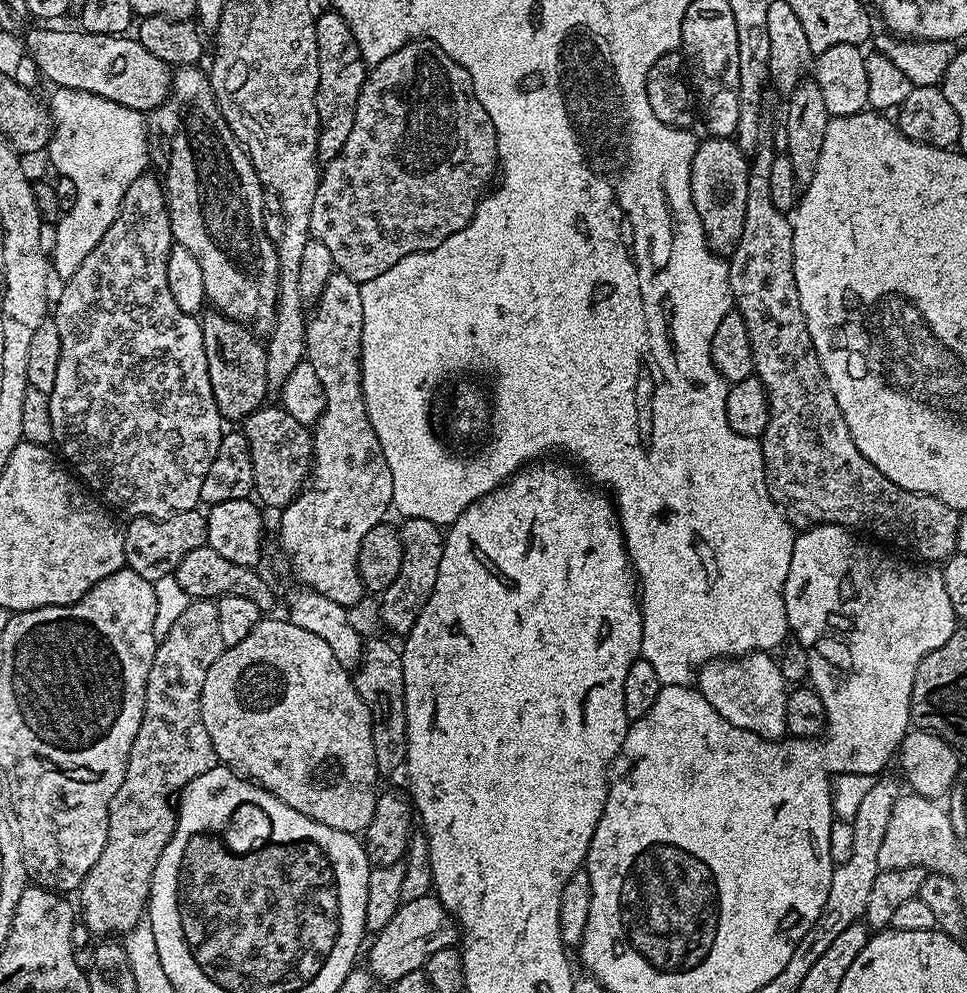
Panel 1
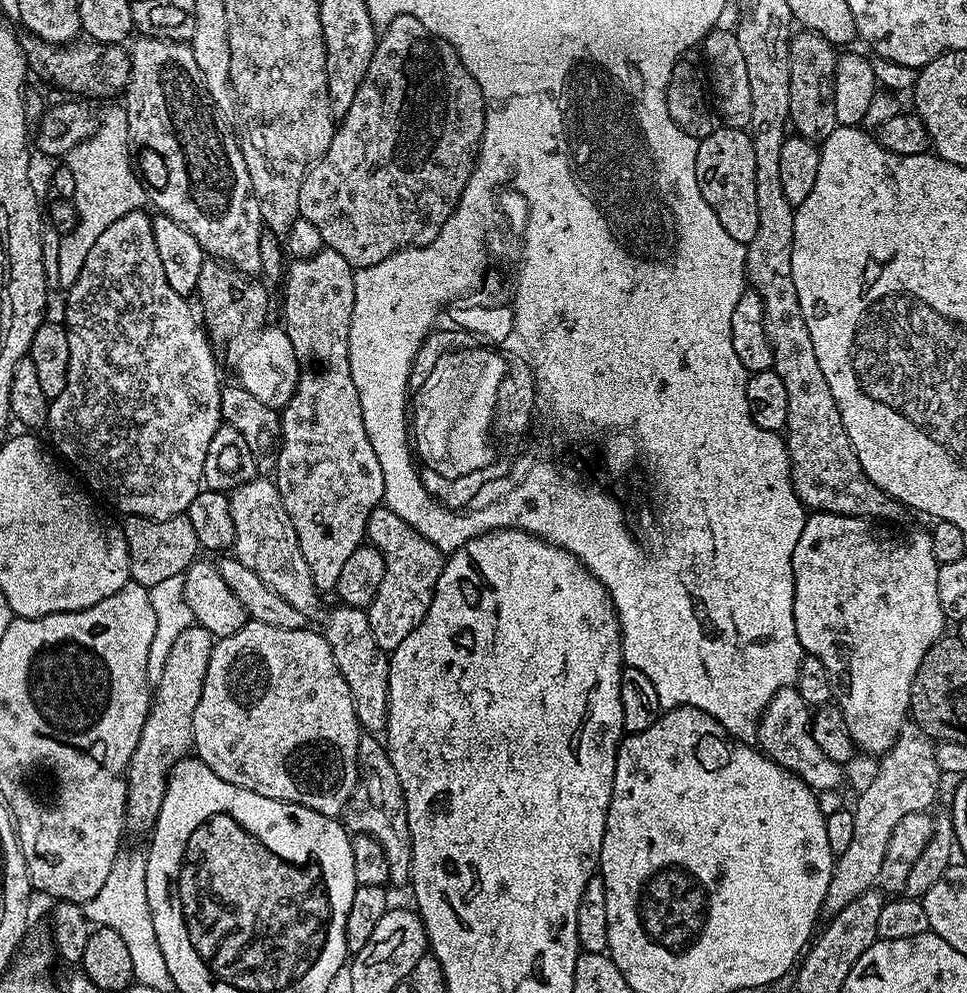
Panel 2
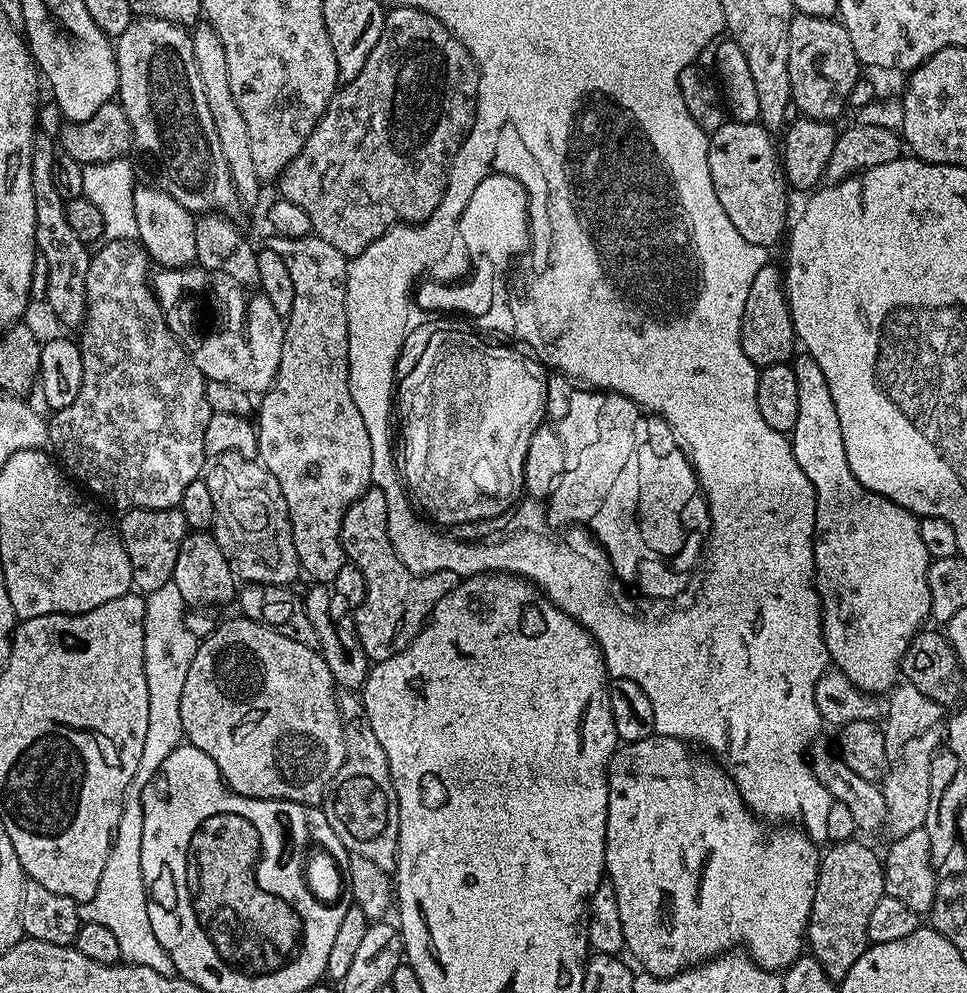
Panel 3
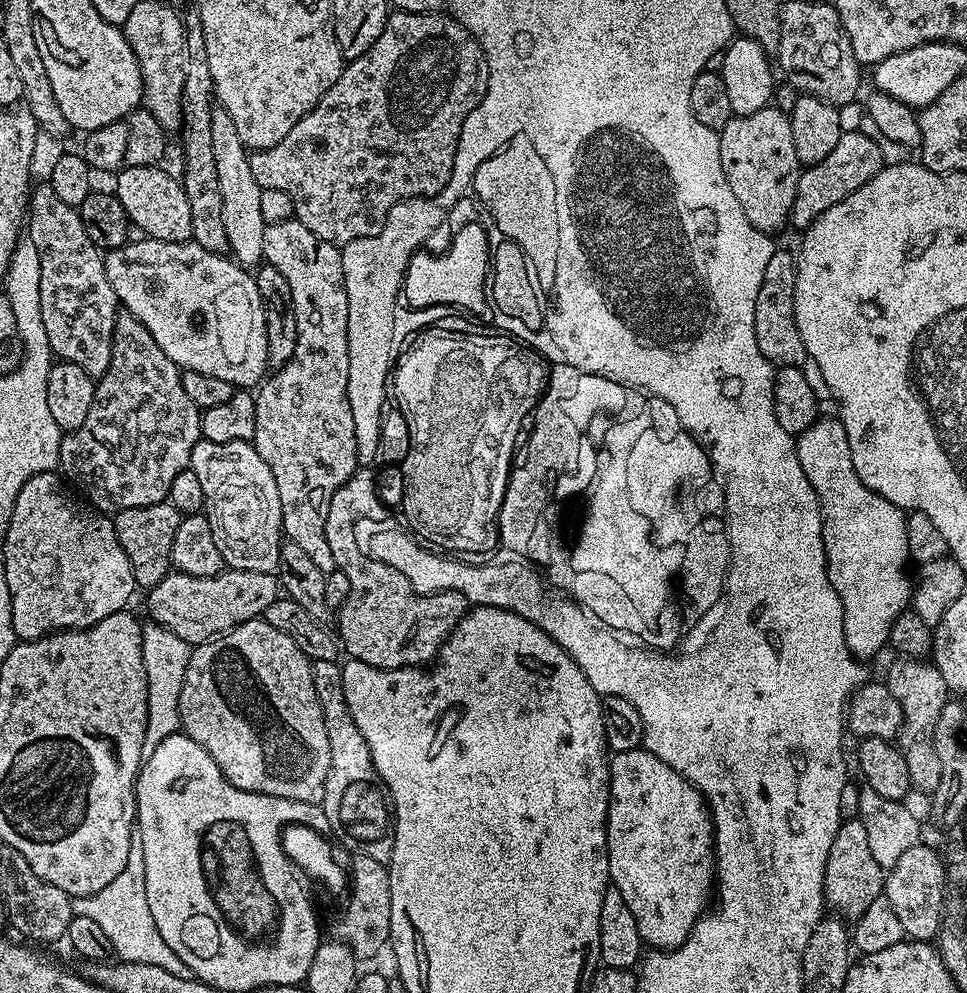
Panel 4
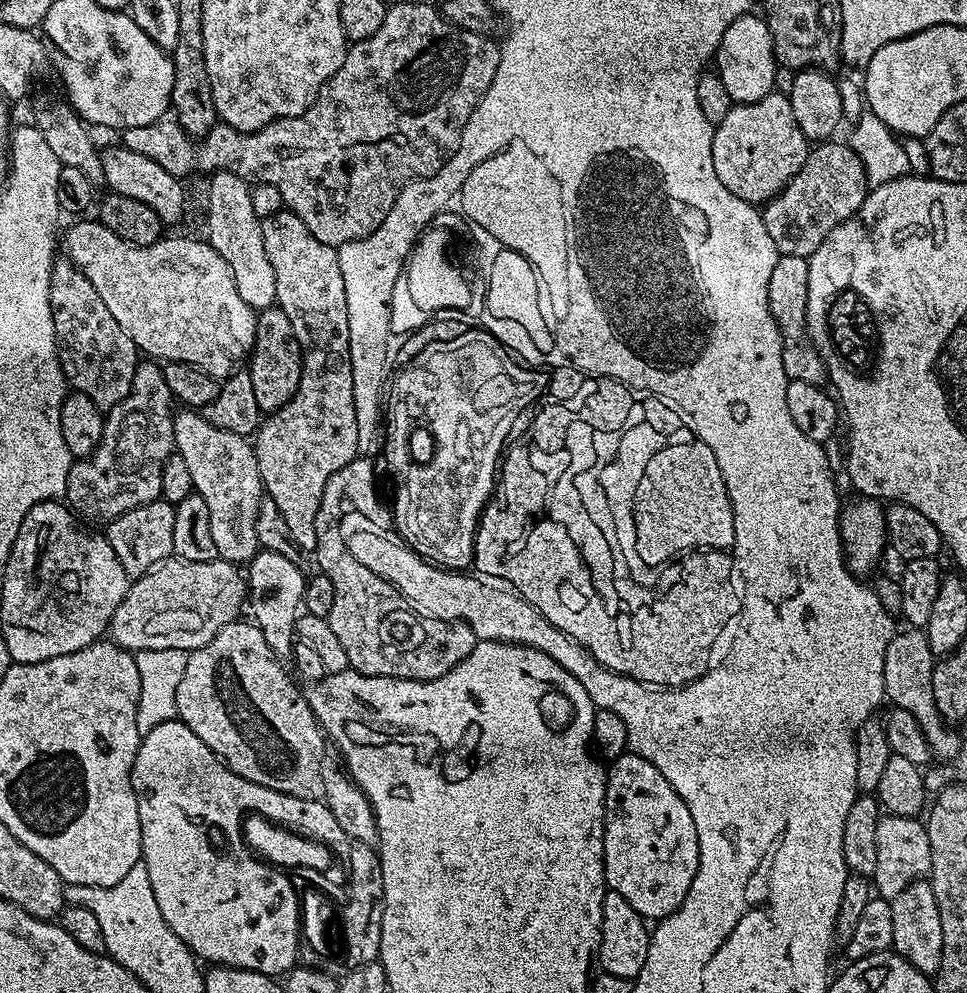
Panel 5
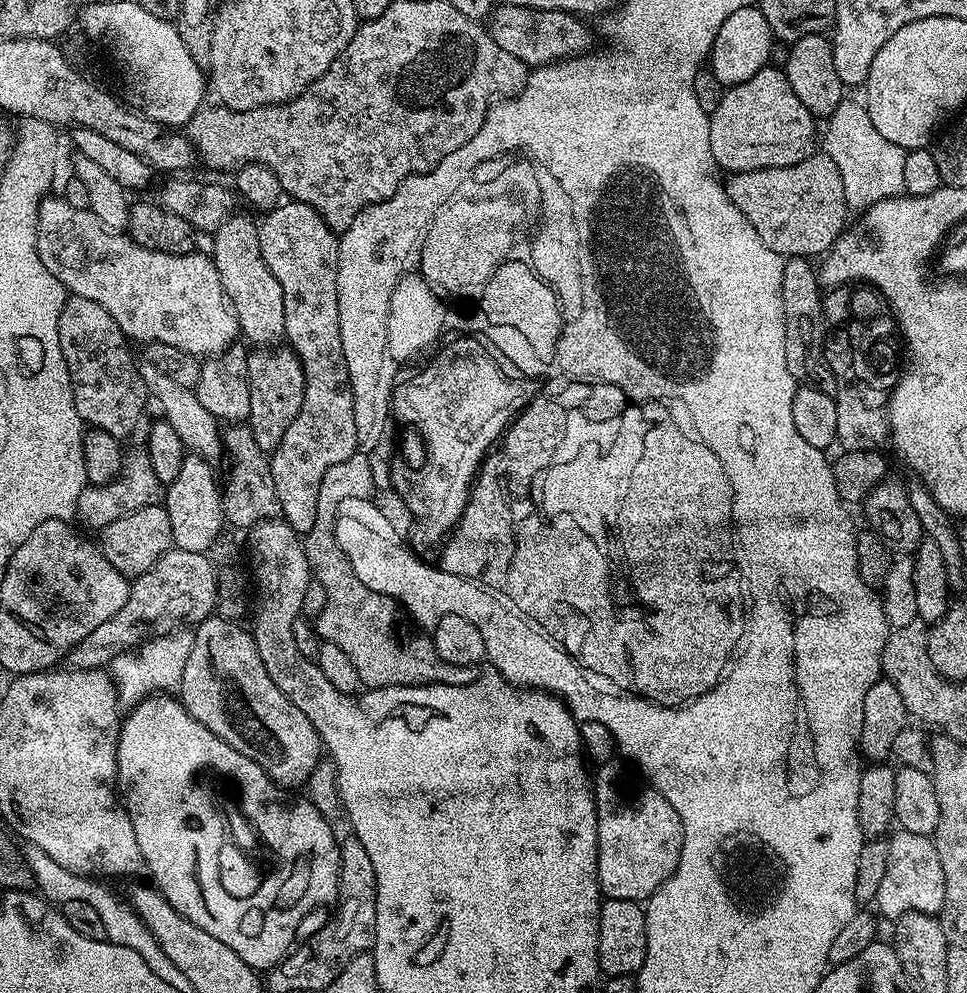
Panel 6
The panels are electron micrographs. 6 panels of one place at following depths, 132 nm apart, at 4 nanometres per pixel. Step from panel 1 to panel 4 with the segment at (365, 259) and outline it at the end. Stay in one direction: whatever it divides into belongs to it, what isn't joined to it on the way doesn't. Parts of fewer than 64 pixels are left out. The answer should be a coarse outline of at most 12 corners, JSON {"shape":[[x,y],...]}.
{"shape":[[393,11],[260,188],[343,246],[450,182],[480,43]]}

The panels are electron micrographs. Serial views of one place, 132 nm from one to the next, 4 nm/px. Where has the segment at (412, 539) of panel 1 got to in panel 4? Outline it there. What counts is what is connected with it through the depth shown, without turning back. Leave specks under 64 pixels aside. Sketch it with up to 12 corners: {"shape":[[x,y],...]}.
{"shape":[[368,468],[334,494],[330,554],[350,578],[338,640],[372,668],[424,666],[470,610],[418,595],[373,560],[356,519],[380,512]]}

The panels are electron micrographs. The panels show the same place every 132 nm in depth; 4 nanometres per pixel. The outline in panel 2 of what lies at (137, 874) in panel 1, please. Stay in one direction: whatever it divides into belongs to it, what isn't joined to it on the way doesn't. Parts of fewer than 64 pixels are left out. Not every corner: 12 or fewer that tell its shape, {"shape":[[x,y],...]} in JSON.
{"shape":[[182,630],[126,773],[124,815],[151,833],[193,751],[214,637]]}

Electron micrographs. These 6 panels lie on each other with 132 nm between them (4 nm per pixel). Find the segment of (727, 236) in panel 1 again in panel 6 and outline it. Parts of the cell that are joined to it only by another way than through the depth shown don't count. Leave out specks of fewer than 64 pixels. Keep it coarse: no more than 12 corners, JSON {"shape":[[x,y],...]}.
{"shape":[[783,67],[731,85],[708,121],[728,174],[794,166],[817,117]]}

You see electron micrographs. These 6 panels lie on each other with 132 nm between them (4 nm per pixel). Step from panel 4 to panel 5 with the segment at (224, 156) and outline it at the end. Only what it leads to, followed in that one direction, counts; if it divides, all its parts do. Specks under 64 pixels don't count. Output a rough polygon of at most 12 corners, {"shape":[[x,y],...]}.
{"shape":[[213,172],[206,243],[242,302],[276,304],[249,181]]}

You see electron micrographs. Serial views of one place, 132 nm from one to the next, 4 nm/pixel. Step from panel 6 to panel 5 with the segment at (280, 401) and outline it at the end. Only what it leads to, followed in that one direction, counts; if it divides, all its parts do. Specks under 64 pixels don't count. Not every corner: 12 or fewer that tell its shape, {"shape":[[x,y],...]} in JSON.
{"shape":[[279,306],[257,311],[246,370],[261,413],[294,398],[300,343]]}

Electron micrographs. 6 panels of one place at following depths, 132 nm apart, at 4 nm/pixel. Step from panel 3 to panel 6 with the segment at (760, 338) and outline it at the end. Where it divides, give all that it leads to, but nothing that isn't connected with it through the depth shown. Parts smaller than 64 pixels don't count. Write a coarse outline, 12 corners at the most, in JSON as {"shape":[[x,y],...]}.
{"shape":[[811,259],[782,270],[786,366],[835,396],[824,357],[824,300]]}

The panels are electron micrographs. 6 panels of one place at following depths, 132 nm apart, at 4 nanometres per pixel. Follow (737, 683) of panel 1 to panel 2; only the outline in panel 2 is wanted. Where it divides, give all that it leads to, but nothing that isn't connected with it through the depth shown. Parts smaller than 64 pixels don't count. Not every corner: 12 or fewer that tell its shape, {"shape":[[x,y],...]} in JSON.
{"shape":[[780,688],[760,717],[760,751],[813,792],[834,791],[845,769],[818,750],[813,709]]}

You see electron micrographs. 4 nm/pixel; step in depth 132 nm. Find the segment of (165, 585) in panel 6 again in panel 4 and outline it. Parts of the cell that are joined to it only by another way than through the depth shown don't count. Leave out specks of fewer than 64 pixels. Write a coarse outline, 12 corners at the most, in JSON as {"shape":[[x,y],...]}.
{"shape":[[173,571],[147,593],[149,617],[187,644],[261,617],[279,577]]}

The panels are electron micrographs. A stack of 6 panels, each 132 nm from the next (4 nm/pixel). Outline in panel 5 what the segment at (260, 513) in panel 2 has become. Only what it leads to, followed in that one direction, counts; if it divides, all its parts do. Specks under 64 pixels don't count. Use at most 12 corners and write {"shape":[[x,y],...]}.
{"shape":[[196,410],[175,451],[210,509],[219,559],[261,551],[266,499],[255,447]]}

